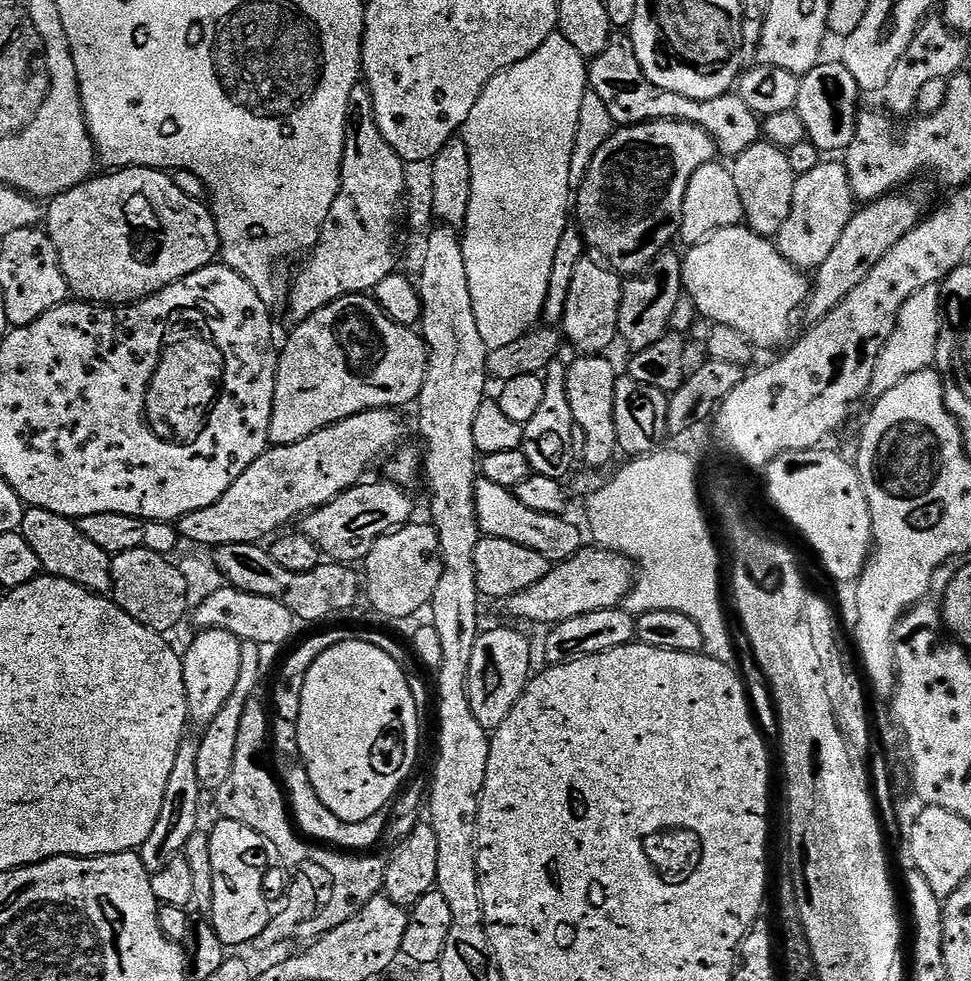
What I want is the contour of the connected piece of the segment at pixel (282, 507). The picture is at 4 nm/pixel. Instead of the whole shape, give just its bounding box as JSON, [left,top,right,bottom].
[178,408,404,550]

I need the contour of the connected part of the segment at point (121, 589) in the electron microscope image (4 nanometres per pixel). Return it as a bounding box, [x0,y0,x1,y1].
[111,547,190,634]

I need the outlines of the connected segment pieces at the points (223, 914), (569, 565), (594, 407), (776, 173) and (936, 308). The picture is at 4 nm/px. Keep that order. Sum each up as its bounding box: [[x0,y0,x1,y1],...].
[[208,819,270,949],[502,546,633,626],[566,354,618,470],[730,142,797,238],[868,284,942,398]]

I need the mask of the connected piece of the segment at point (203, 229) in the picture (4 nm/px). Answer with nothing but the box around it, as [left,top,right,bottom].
[46,168,220,306]

